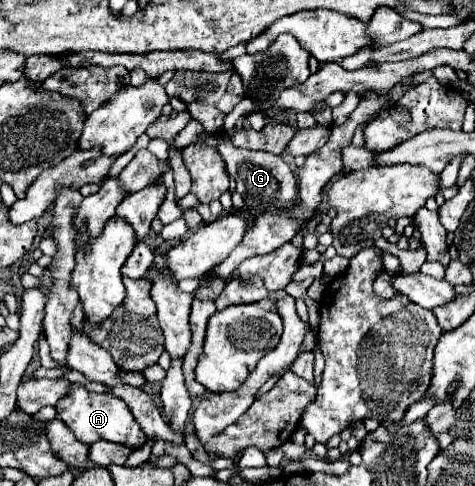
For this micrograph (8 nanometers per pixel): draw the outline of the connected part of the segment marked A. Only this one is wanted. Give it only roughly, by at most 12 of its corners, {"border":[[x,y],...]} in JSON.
{"border":[[73,384],[55,406],[83,444],[147,442],[127,404]]}

